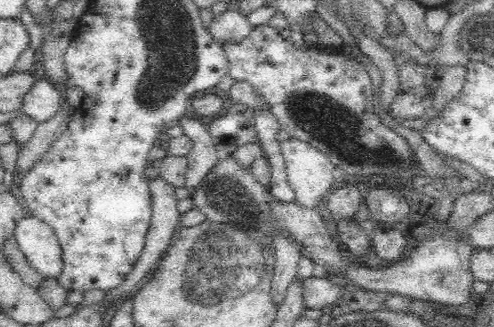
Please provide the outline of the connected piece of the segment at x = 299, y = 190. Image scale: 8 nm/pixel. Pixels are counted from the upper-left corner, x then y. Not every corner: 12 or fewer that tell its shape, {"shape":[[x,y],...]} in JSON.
{"shape":[[298,139],[281,140],[295,204],[325,201],[335,168]]}

